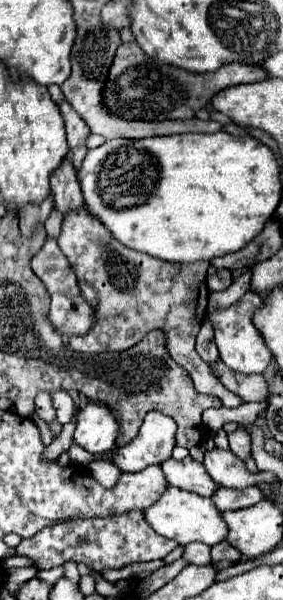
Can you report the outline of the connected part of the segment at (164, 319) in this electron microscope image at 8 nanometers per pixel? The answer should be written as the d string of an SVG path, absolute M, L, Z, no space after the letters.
M86 205L78 211L68 211L62 221L58 245L74 267L82 295L94 303L96 321L84 337L70 337L70 347L80 353L126 351L142 341L152 329L162 329L166 337L168 355L184 367L194 381L198 393L214 395L224 407L240 407L244 401L218 381L208 363L196 353L194 343L198 329L206 317L208 285L206 271L210 263L166 263L152 255L134 251L116 241L104 223L90 215Z

